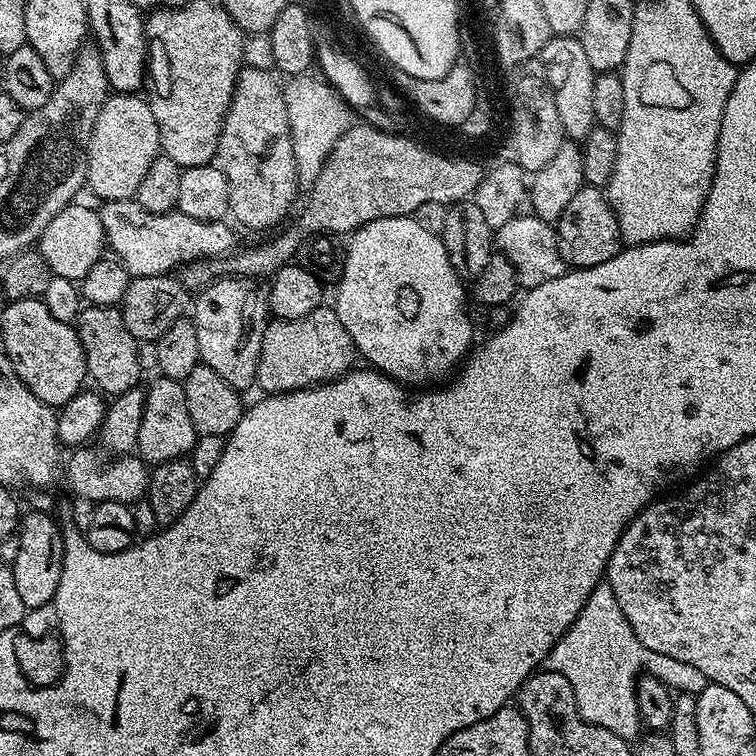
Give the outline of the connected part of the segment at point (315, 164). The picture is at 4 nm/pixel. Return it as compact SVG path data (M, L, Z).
M312 74L289 77L283 89L287 120L290 122L291 144L294 146L297 183L308 188L317 180L338 138L351 127L354 116L340 93L321 77L314 78Z

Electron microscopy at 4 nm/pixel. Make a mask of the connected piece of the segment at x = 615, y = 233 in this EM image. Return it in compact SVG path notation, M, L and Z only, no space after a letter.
M585 186L570 198L566 210L562 210L559 220L554 224L558 250L565 265L572 268L589 268L602 262L610 262L622 251L620 220L608 204L608 197L601 189Z

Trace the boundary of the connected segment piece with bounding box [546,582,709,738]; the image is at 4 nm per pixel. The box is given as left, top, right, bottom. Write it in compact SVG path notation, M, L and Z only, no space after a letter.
M607 582L593 590L578 618L574 618L572 625L560 635L560 640L550 650L546 668L562 674L562 678L570 682L582 719L625 738L632 738L642 728L636 682L643 672L657 676L669 690L677 693L698 694L709 683L702 670L687 662L646 650L642 642L638 642L634 630L630 630L630 622L626 622L626 614L622 614L618 598L614 598L614 590L610 590Z

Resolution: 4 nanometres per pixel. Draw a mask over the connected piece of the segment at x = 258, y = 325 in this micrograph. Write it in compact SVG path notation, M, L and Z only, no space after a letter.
M221 276L207 288L199 289L197 296L200 297L194 300L194 319L201 361L210 366L214 374L226 378L232 388L253 387L262 350L262 334L270 319L268 294L261 281L250 276Z

